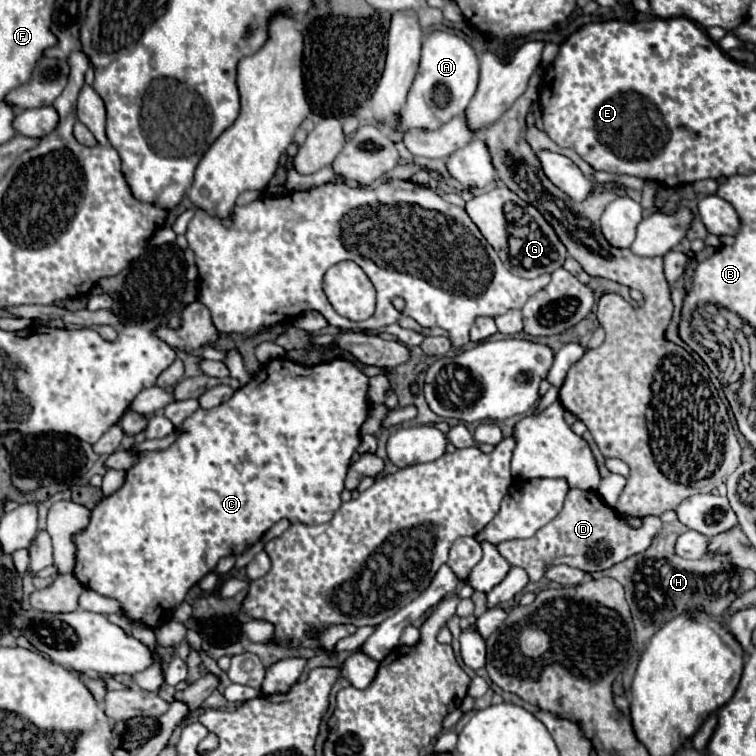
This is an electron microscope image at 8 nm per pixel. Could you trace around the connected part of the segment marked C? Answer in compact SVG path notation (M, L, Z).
M276 358L276 360L270 360L268 364L264 364L262 368L264 370L260 370L252 378L250 384L236 390L236 394L222 406L212 408L212 410L200 408L198 412L194 412L194 416L190 416L180 426L182 434L170 448L160 450L160 452L142 452L142 460L138 460L138 464L128 470L124 486L118 492L114 492L112 496L102 498L100 504L96 504L94 510L90 512L88 526L74 534L72 542L76 546L76 566L74 566L76 580L84 588L94 590L100 596L118 600L122 604L122 612L128 620L148 626L148 628L160 628L162 624L166 624L172 618L172 612L184 602L188 590L194 584L198 584L208 572L214 572L214 568L222 556L244 552L248 546L258 542L272 524L276 524L282 518L288 518L292 524L294 522L322 524L322 522L330 520L330 516L338 510L338 506L342 502L340 492L344 490L346 470L350 466L352 454L356 452L356 448L360 444L358 428L362 426L362 420L366 420L368 378L360 372L360 368L356 364L352 364L348 360L332 360L332 362L324 362L324 364L308 368L308 366L300 366L300 364L294 364L284 358Z

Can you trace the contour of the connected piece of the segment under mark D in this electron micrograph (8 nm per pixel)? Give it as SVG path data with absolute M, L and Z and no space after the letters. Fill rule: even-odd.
M572 488L566 494L564 508L552 520L552 524L546 524L532 538L506 540L502 544L496 544L496 550L508 560L510 566L518 566L526 570L530 582L538 582L544 576L546 568L564 562L568 562L568 566L578 568L586 574L612 568L614 564L644 552L652 544L660 528L662 528L662 520L654 516L646 516L640 528L632 528L618 512L614 512L608 504L604 504L598 492Z

